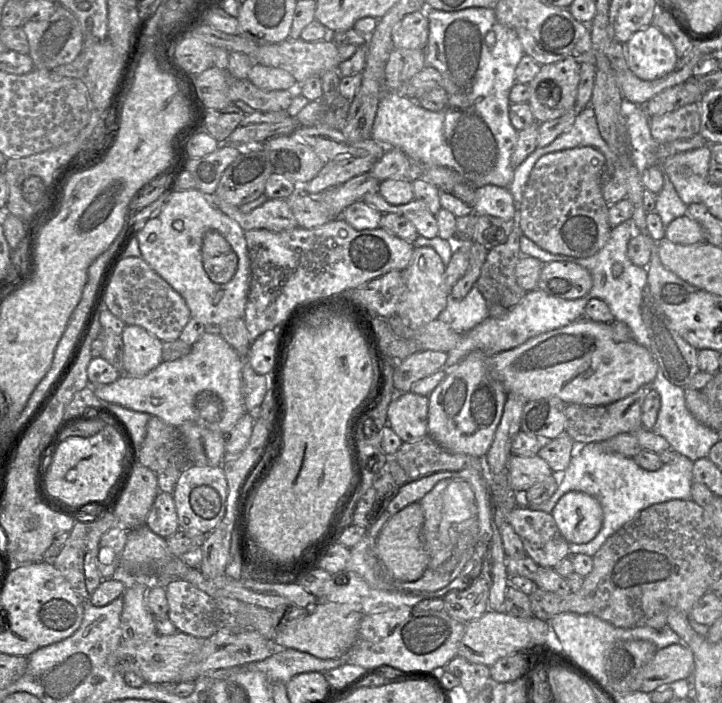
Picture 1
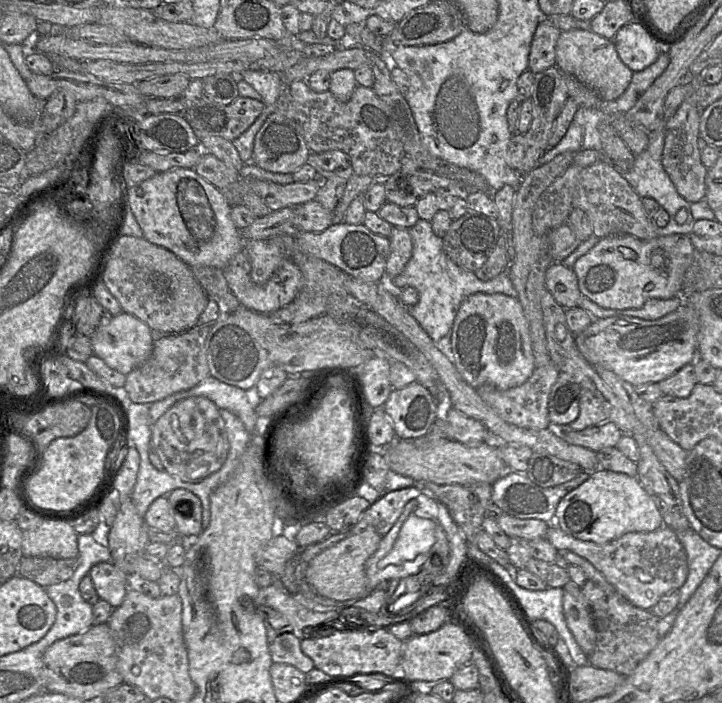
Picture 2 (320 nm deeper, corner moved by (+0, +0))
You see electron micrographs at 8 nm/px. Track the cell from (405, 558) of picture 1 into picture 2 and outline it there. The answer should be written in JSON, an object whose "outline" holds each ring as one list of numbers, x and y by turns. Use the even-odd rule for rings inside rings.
{"outline":[[366,528,324,550,309,563,306,571,308,583,324,598,340,602,366,598,369,595,366,562,376,552,381,539,373,528]]}

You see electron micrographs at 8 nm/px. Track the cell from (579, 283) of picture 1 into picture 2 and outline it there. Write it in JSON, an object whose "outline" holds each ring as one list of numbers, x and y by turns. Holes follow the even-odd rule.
{"outline":[[674,234,641,240,631,235,614,235,598,243,574,264,583,297,606,309,640,309,649,299,681,297,687,269,696,260,696,249,688,235]]}

